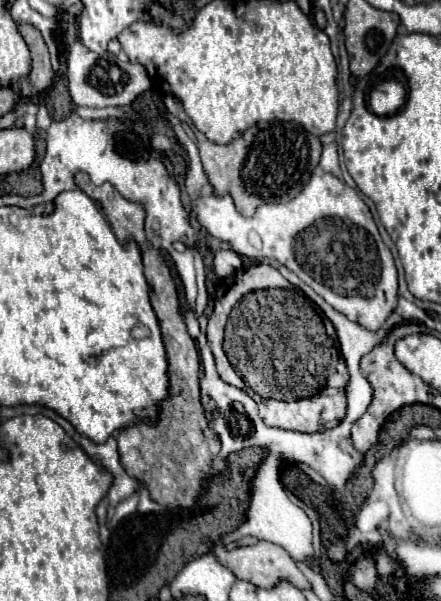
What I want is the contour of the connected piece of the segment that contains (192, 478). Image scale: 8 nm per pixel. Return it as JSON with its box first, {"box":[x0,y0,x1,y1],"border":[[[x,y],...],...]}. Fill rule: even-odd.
{"box":[76,172,220,508],"border":[[[80,172],[76,176],[76,184],[82,192],[86,192],[90,198],[100,200],[104,204],[104,214],[108,216],[108,222],[112,224],[114,234],[120,242],[126,242],[128,238],[134,238],[138,248],[142,250],[144,260],[144,274],[150,286],[150,298],[152,308],[158,316],[166,354],[170,362],[170,396],[160,406],[160,420],[158,424],[140,422],[134,426],[128,426],[116,434],[118,442],[118,454],[124,470],[128,476],[136,478],[148,492],[150,498],[164,506],[178,506],[178,508],[190,508],[198,496],[204,492],[206,478],[212,476],[212,466],[216,462],[216,454],[220,452],[220,440],[216,432],[210,428],[202,402],[200,402],[200,356],[196,342],[190,338],[186,324],[180,316],[178,306],[178,294],[172,280],[172,274],[160,254],[146,242],[144,236],[144,208],[140,204],[132,204],[130,200],[124,200],[110,184],[106,184],[106,196],[102,196],[104,186],[94,186],[88,178],[88,174]]]}

